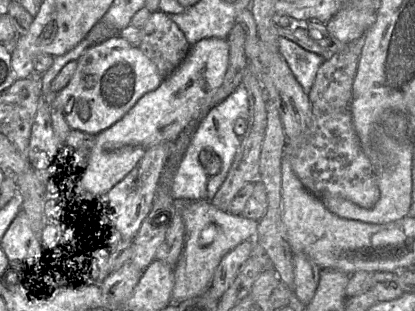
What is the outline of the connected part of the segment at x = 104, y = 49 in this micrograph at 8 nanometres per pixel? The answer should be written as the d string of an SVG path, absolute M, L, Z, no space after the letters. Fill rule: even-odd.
M116 34L116 35L113 35L113 36L107 38L106 40L104 40L100 43L97 43L95 45L92 45L86 49L86 51L79 58L76 71L75 71L73 77L71 78L70 82L68 83L68 85L53 95L52 108L57 108L59 111L62 112L62 114L64 115L64 117L71 129L98 135L102 131L108 129L113 124L118 122L137 103L137 101L143 95L145 95L148 92L156 90L162 83L162 80L163 80L163 78L159 74L156 66L142 53L142 51L139 49L139 47L131 45L128 41L123 39L119 34ZM83 101L87 102L90 105L90 117L88 117L88 119L82 118L79 113L79 111L80 111L79 108Z

